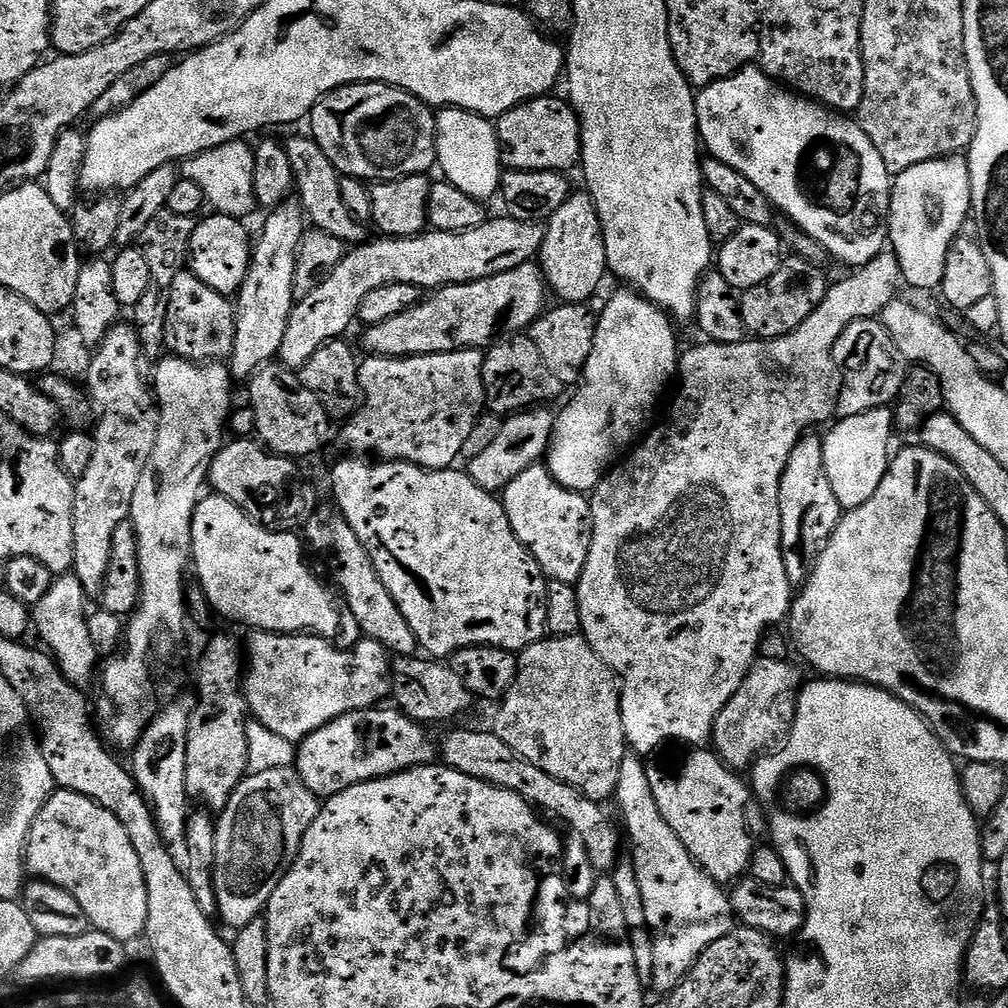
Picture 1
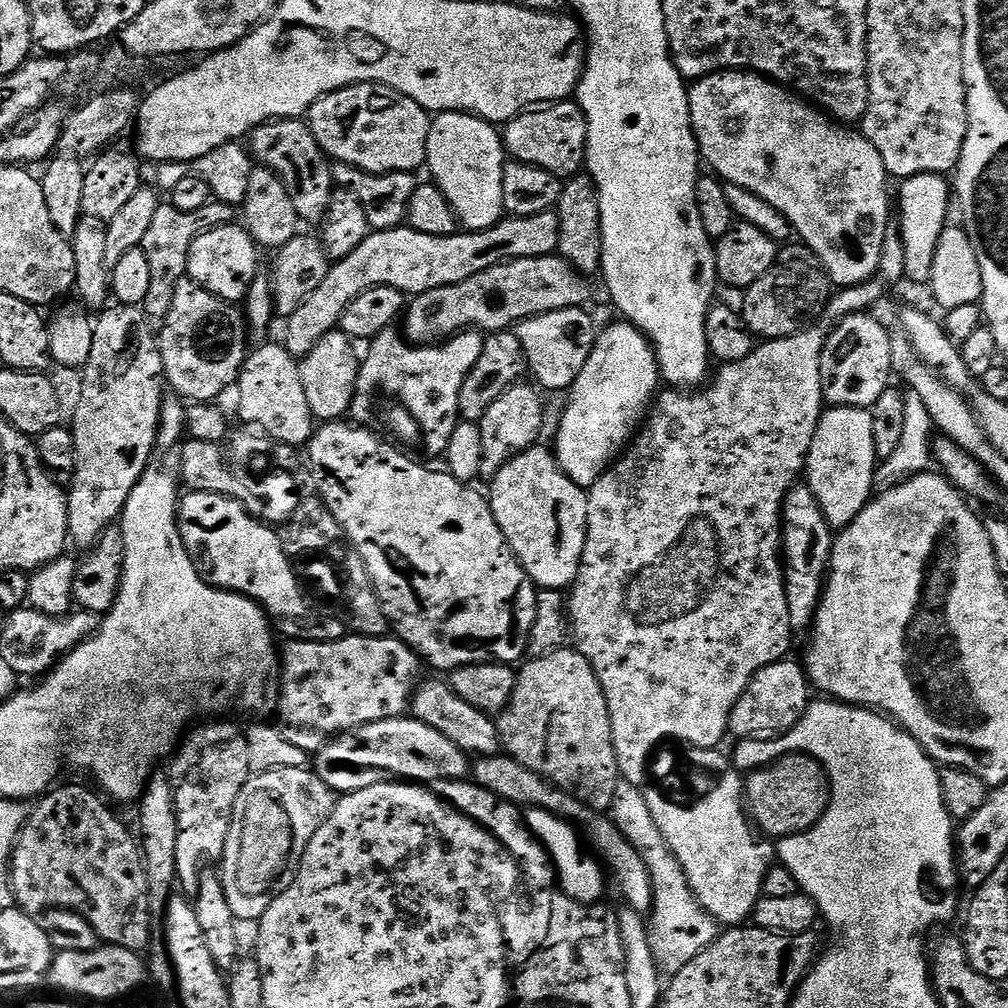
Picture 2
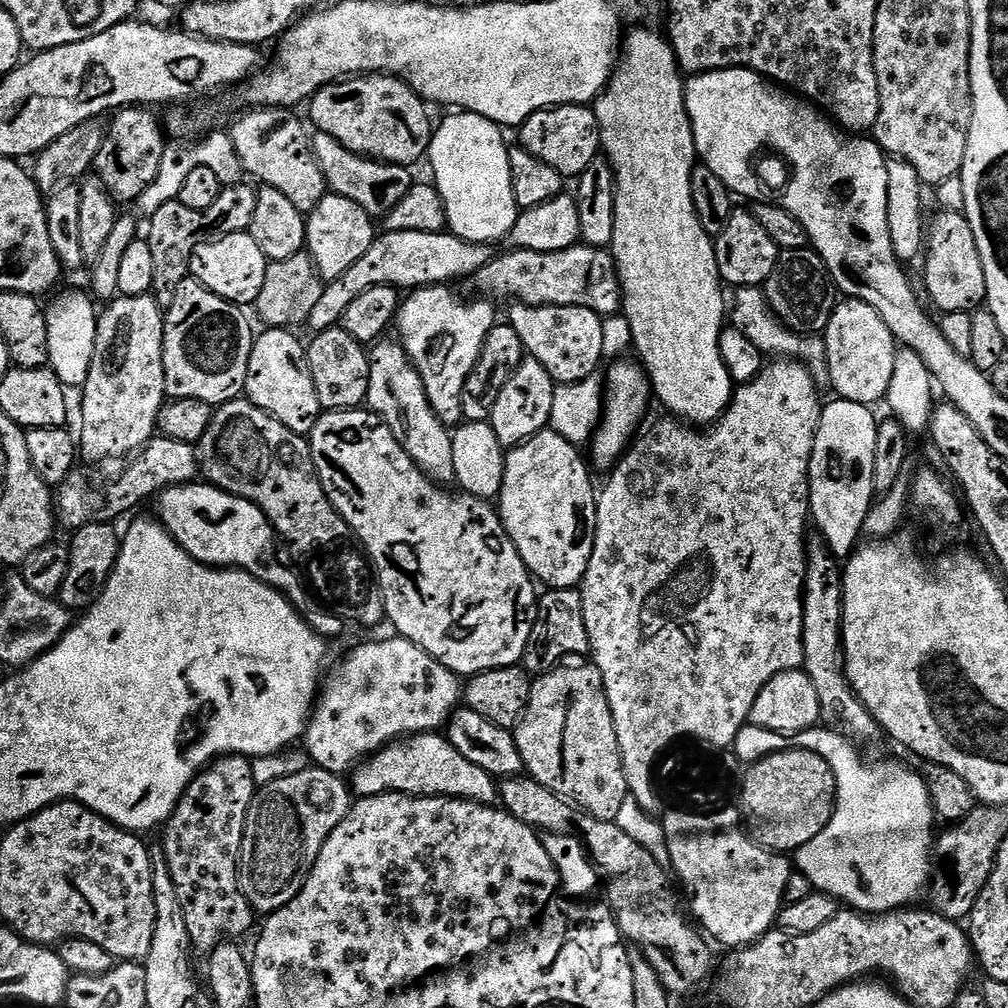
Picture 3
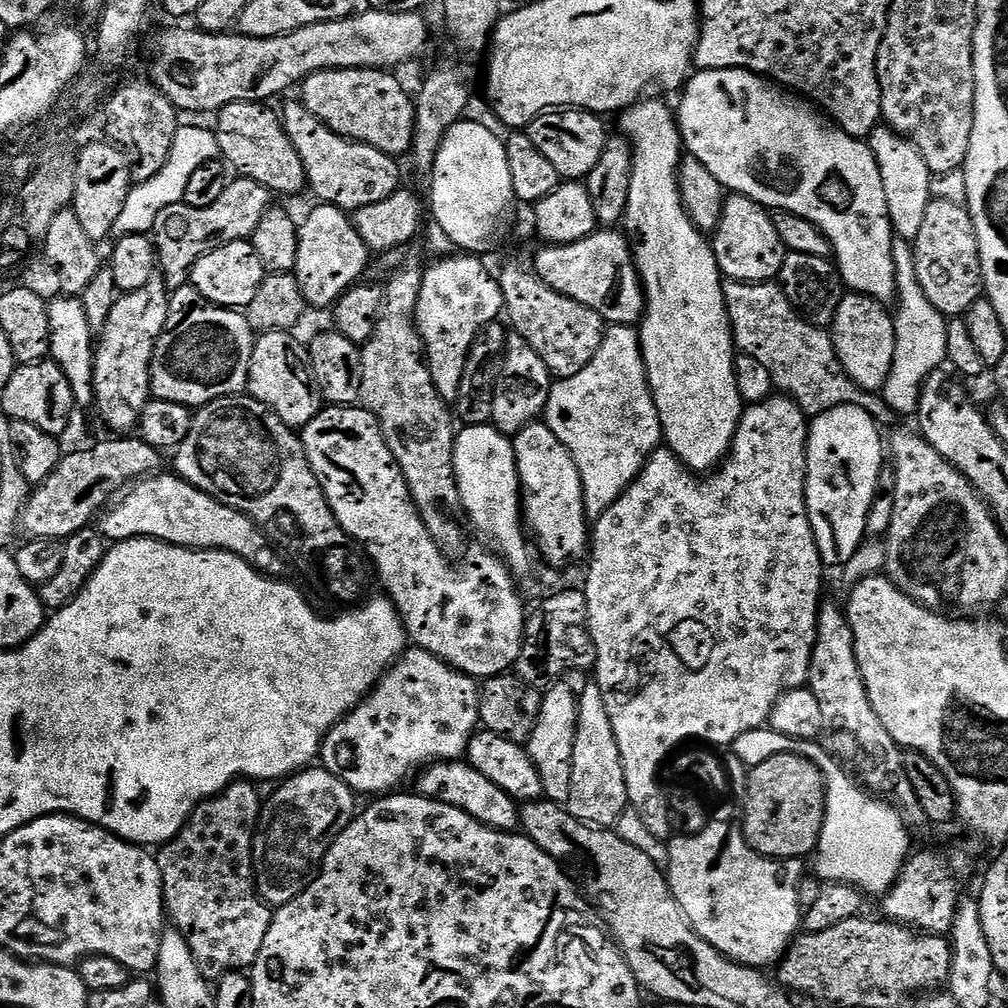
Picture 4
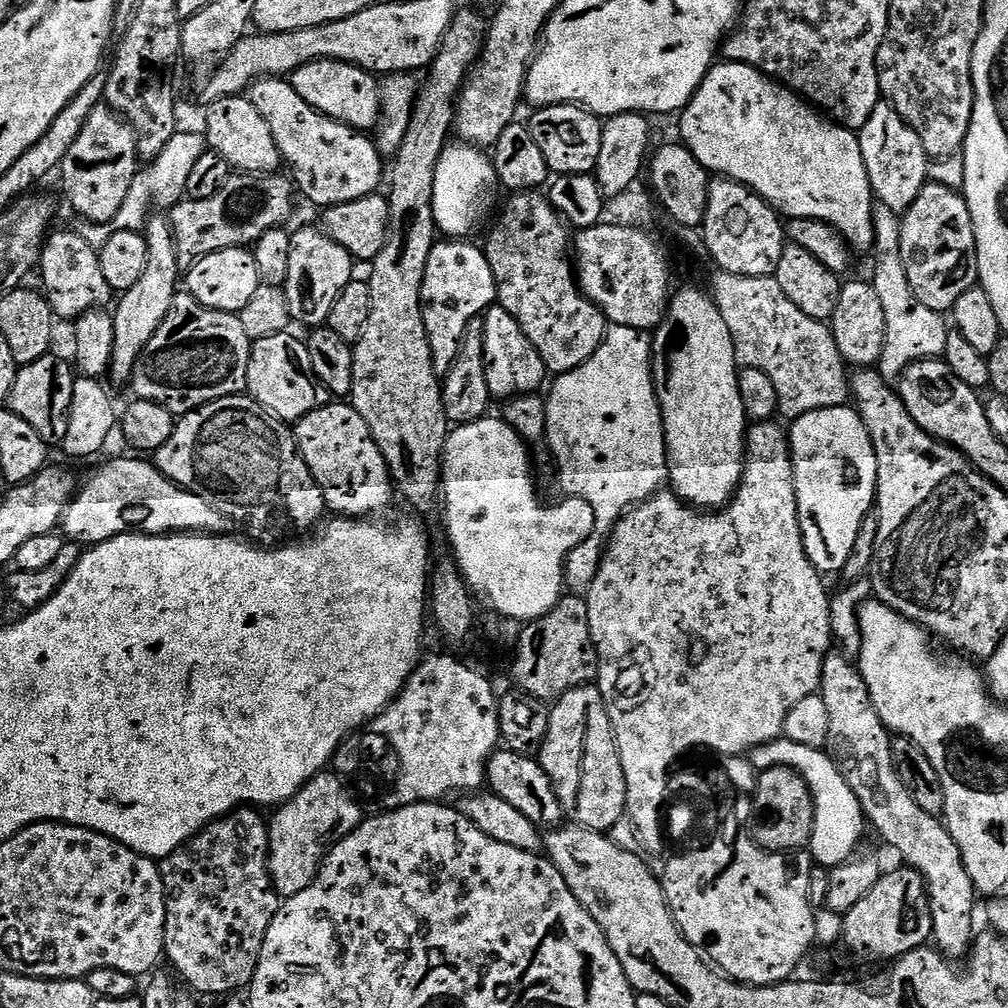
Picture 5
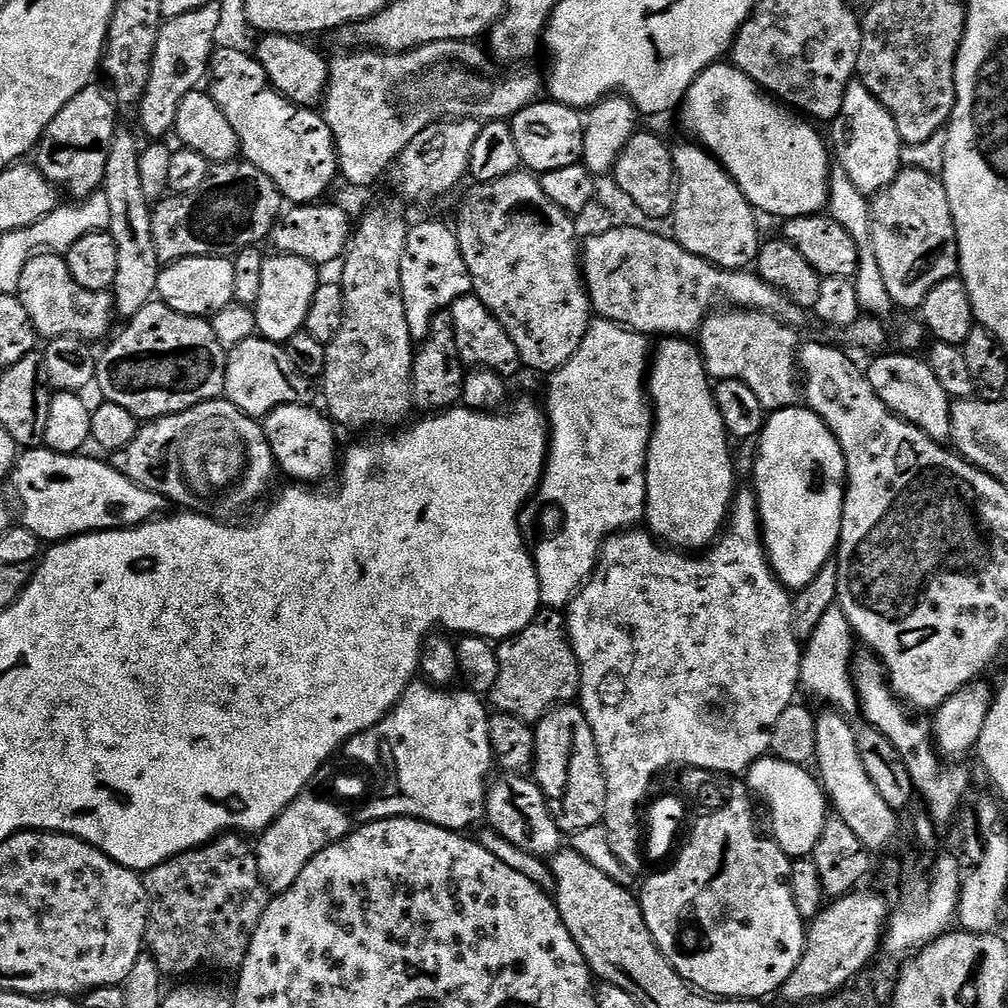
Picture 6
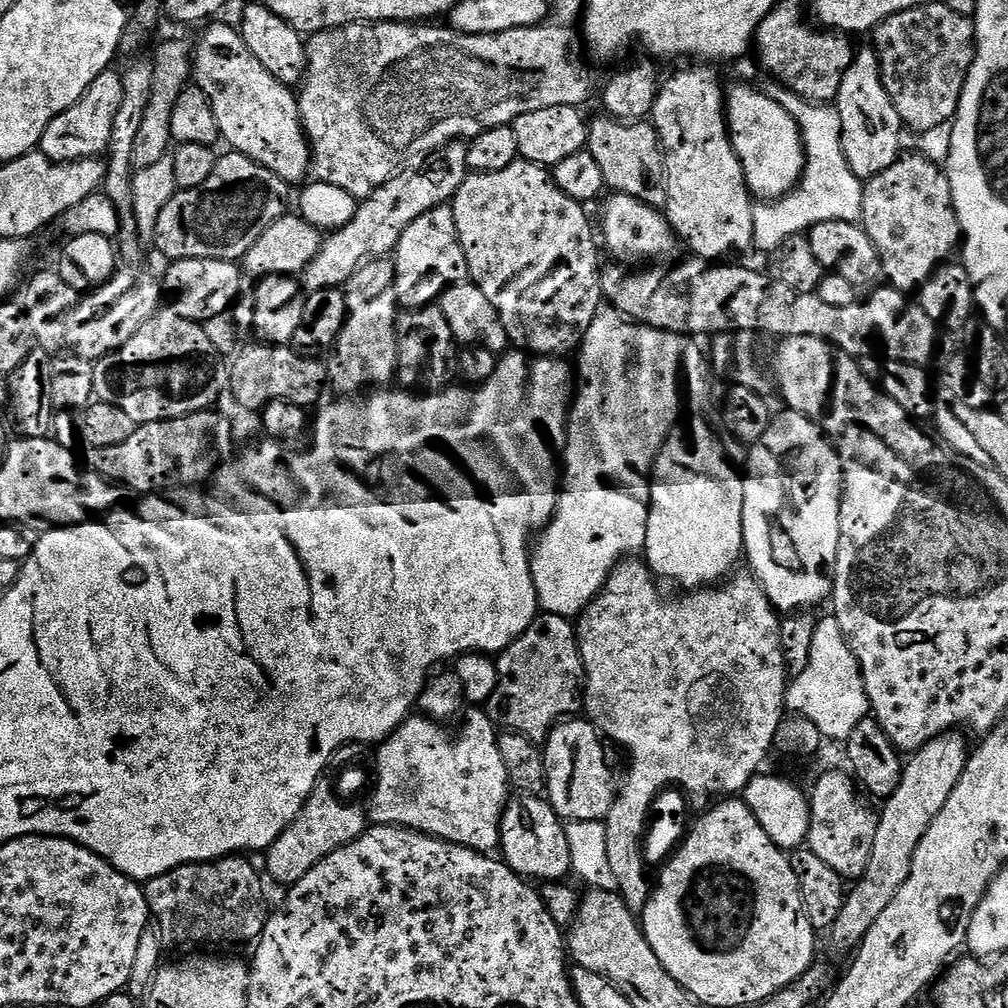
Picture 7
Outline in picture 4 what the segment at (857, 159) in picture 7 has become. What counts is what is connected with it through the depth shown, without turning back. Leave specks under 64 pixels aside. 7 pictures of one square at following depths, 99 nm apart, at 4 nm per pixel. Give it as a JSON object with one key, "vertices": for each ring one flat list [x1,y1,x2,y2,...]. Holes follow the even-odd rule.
{"vertices":[[887,126,875,128,872,135,867,137,866,143,876,156,878,170,882,174,882,186,886,190,886,206,892,231,899,239,914,242,918,238,918,232,922,230,926,206,934,198,934,177,926,166,926,158,922,158,922,154,909,140]]}

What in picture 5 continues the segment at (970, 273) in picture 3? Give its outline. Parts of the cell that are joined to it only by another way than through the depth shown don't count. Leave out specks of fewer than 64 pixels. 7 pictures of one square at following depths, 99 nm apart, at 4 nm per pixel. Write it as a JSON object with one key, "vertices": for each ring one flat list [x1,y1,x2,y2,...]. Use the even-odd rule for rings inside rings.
{"vertices":[[925,183,920,193,912,199,912,204,901,219,901,260,905,266,909,290,920,301,932,302,936,295,948,284,948,279,956,272,956,267,964,260,964,255,974,248,972,220,968,217,968,205,959,191,951,192,944,184]]}

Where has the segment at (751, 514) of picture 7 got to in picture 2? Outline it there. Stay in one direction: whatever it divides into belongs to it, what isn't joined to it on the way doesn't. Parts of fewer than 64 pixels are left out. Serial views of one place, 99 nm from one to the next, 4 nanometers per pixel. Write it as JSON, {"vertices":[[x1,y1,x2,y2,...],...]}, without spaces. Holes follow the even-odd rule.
{"vertices":[[829,407,820,417,820,424,816,427,814,442,808,451,806,465,806,484,818,498,824,511,824,517,833,529,839,530,848,527,850,522,863,510,873,495,873,480,878,469,878,457,874,446,872,433,872,413,863,408,837,408]]}

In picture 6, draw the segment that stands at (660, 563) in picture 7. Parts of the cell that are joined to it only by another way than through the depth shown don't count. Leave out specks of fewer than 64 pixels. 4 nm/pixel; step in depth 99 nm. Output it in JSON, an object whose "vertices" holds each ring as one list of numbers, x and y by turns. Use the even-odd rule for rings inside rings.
{"vertices":[[684,338,661,339,660,349,657,352,655,349,650,364,650,400,654,405,654,427,646,462,646,520,648,516,649,526,662,539,669,540,672,543,669,545,680,550,704,550,721,535,729,519,733,507,732,491,736,488,736,472,732,469,732,452,728,449,730,437,716,405,713,381,699,347,695,343,688,343,692,342]]}

